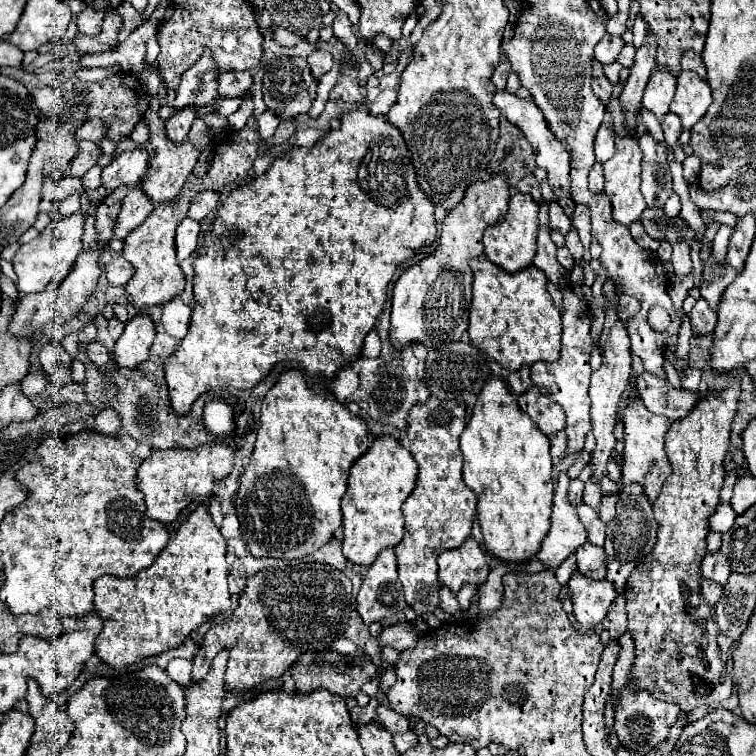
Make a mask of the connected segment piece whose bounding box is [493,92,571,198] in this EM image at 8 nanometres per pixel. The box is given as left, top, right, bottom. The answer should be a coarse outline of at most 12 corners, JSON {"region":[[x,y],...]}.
{"region":[[531,98],[493,104],[529,140],[555,196],[569,196],[569,154]]}

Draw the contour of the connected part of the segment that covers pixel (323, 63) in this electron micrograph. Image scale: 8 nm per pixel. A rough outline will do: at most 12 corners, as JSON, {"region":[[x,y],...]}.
{"region":[[313,50],[307,62],[315,80],[333,68],[327,50]]}

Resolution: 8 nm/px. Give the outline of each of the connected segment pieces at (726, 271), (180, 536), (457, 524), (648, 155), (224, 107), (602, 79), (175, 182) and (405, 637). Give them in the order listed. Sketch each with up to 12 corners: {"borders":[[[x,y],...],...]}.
{"borders":[[[725,260],[703,262],[701,298],[715,310],[723,290],[735,280]],[[205,506],[131,578],[95,580],[111,668],[159,656],[229,610]],[[463,400],[409,412],[419,464],[395,554],[405,600],[437,608],[437,556],[465,542]],[[651,134],[639,138],[641,192],[647,206],[671,196],[667,152]],[[241,98],[221,102],[217,114],[231,116],[239,110]],[[593,60],[593,92],[607,106],[613,84],[603,74],[603,66]],[[151,96],[145,120],[157,156],[141,188],[155,204],[173,200],[201,152],[173,144]],[[399,622],[383,628],[381,642],[411,650],[419,640],[413,624]]]}

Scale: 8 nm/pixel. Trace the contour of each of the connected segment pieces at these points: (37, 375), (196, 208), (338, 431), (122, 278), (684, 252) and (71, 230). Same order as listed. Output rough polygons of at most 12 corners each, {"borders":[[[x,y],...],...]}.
{"borders":[[[31,372],[21,380],[27,398],[41,394],[45,374]],[[219,192],[193,198],[189,218],[201,222],[219,202]],[[299,370],[261,404],[237,516],[255,558],[341,526],[367,426]],[[121,256],[105,268],[113,286],[125,286],[135,274],[133,266]],[[673,244],[671,262],[679,276],[691,272],[689,244]],[[85,218],[51,221],[23,244],[13,268],[23,294],[63,282],[83,250]]]}

